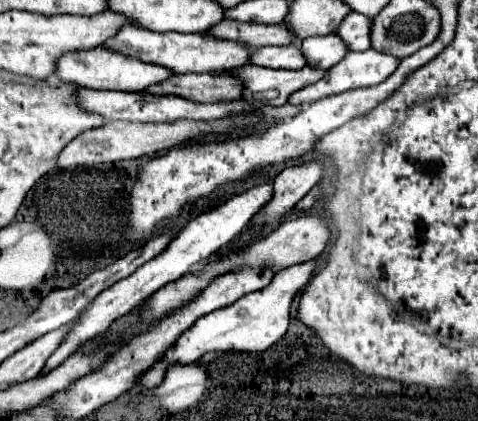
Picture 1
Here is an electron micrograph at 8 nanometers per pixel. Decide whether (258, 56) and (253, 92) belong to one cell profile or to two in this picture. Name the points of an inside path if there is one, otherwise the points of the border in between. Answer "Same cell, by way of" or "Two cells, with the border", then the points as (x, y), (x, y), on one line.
Two cells, with the border (250, 63), (260, 66), (261, 68), (289, 70), (298, 70), (306, 67), (307, 64)

